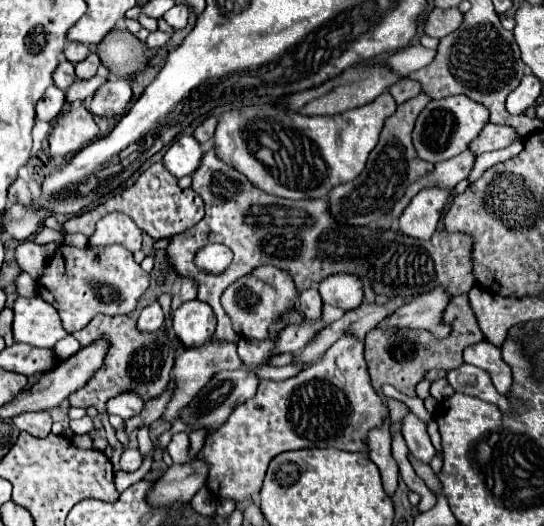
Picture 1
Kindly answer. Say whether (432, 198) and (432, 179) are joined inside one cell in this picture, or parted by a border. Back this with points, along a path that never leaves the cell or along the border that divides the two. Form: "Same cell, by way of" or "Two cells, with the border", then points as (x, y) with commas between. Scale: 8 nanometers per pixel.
Two cells, with the border (399, 219), (418, 192), (431, 187), (447, 188), (451, 191)

